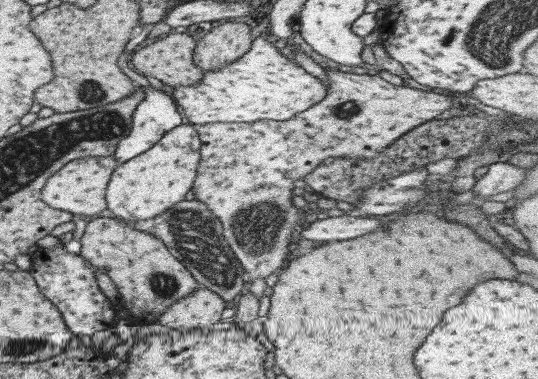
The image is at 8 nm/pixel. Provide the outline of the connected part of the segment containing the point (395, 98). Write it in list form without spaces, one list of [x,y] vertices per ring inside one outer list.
[[[325,67],[325,77],[329,81],[326,94],[317,105],[293,115],[287,121],[253,121],[252,123],[209,123],[196,127],[200,146],[200,161],[192,184],[195,199],[217,218],[221,225],[222,243],[227,243],[237,261],[242,265],[246,281],[265,279],[279,271],[288,260],[285,256],[291,235],[301,220],[305,210],[296,209],[291,203],[293,183],[303,179],[317,164],[331,158],[347,160],[367,160],[393,144],[397,137],[405,135],[409,129],[426,121],[434,120],[439,113],[447,111],[456,103],[444,94],[429,89],[413,89],[396,86],[375,75],[346,69]]]

